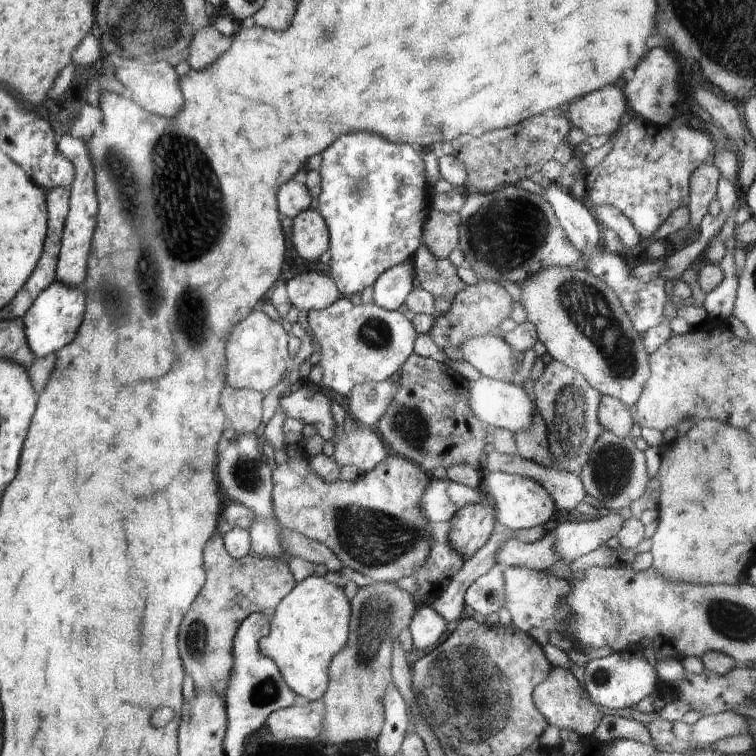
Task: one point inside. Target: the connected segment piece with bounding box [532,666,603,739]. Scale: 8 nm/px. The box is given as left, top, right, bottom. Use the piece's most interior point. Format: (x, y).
(560, 699)

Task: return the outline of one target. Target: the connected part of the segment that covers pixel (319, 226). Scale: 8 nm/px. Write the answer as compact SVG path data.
M313 206L296 214L292 233L294 248L304 260L316 262L329 249L329 231L326 222Z

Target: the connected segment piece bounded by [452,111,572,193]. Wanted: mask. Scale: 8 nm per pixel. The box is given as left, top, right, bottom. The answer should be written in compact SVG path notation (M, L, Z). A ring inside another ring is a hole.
M563 111L558 113L547 113L535 115L515 126L504 129L494 129L482 134L480 137L462 134L456 140L452 140L452 147L456 150L456 158L464 164L466 168L467 183L466 187L470 192L494 192L502 185L519 185L522 179L530 179L534 173L554 159L556 148L567 139L567 135L572 126L564 115Z

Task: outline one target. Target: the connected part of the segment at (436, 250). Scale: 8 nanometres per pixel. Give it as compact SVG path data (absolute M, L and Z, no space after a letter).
M431 209L422 226L422 243L435 258L449 258L449 254L457 248L461 217L457 212L439 212Z

